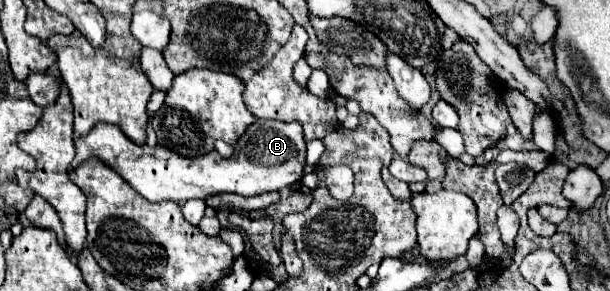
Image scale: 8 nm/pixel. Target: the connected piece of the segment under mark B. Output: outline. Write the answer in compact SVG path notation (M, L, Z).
M257 120L245 134L237 140L235 152L231 158L221 158L219 152L209 152L201 158L179 158L179 154L157 146L137 146L117 126L99 124L85 138L75 140L77 154L73 158L73 168L77 168L87 158L99 158L111 166L119 176L123 176L141 196L149 202L187 202L191 198L207 200L215 194L241 194L241 196L259 196L265 192L279 192L285 186L293 186L303 178L307 166L307 146L305 146L303 128L299 122L281 122L281 120Z

